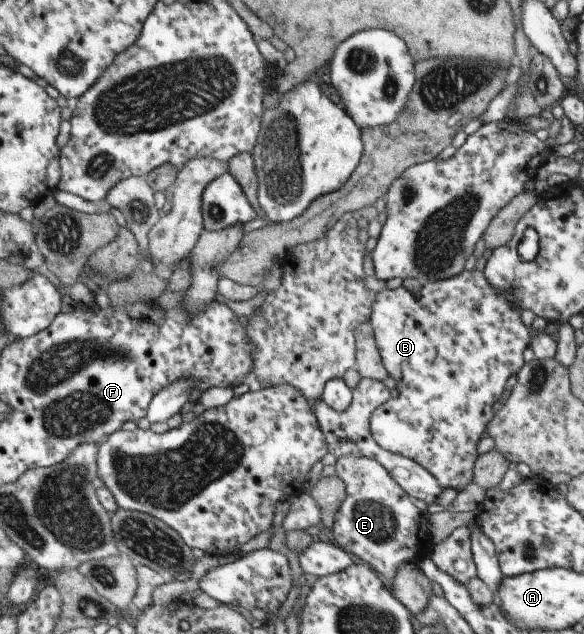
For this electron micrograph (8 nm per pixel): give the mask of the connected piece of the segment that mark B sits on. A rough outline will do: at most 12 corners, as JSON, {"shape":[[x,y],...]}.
{"shape":[[484,270],[383,289],[370,323],[395,394],[385,450],[445,489],[532,332]]}

